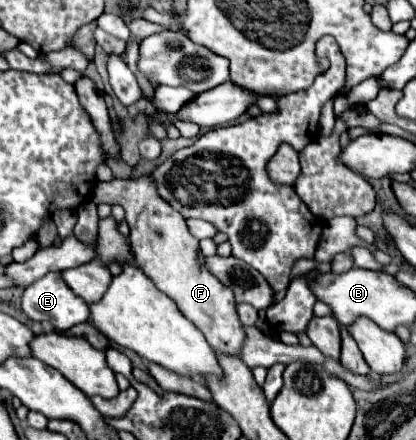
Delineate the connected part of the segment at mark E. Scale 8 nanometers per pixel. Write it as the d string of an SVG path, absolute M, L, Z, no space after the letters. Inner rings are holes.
M50 272L26 286L22 310L30 320L50 322L56 330L70 330L90 318L88 304L66 288L60 272Z

